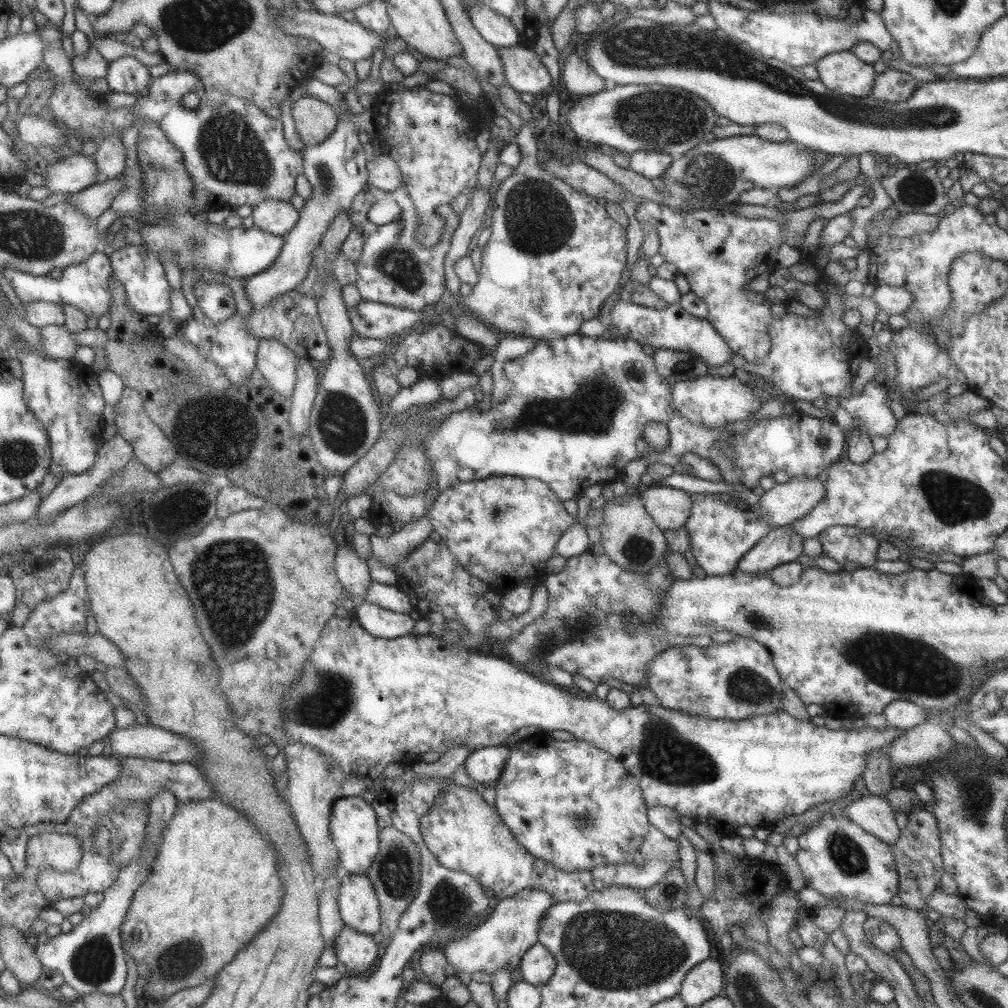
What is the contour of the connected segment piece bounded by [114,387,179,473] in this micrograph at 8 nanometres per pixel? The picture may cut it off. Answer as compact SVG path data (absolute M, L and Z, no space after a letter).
M126 387L123 390L121 399L114 405L114 410L117 414L115 418L117 434L133 444L134 456L150 470L157 473L162 467L172 461L179 460L178 454L171 445L169 438L143 411L141 394L136 389Z

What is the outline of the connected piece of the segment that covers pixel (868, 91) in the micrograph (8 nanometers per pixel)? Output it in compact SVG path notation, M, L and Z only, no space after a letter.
M852 51L833 52L819 60L815 67L819 79L838 94L872 95L877 72L872 64L859 59Z

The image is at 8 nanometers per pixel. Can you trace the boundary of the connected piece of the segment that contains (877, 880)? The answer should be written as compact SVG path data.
M832 809L820 821L797 829L799 843L795 859L805 876L805 884L826 898L834 895L870 904L890 904L898 892L898 871L890 845L852 822L842 810Z

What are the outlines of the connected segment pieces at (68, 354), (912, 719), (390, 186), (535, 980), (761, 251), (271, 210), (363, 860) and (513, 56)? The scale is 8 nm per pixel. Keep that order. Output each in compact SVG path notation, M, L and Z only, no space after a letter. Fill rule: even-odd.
M48 325L41 328L41 348L52 360L72 360L78 347L75 336L65 325Z
M894 700L886 705L883 716L889 726L904 732L926 723L928 711L908 700Z
M377 153L367 162L368 184L391 193L403 184L403 174L397 161L384 153Z
M540 943L533 944L522 957L520 970L525 982L541 988L552 978L556 957Z
M653 200L640 202L635 210L635 217L640 223L650 223L656 228L660 237L660 256L665 262L674 264L679 275L683 275L690 284L691 292L708 306L707 319L720 336L727 340L736 359L754 364L764 363L771 349L768 327L773 317L770 313L772 303L767 300L764 293L747 291L745 286L753 278L775 267L774 256L782 243L779 222L762 217L750 220L749 217L745 218L732 211L718 209L716 206L678 212Z
M266 199L253 207L251 217L257 228L285 237L296 226L299 210L290 201Z
M345 795L336 799L332 805L329 818L329 831L332 841L338 849L340 866L344 873L360 873L370 868L374 857L380 850L380 826L378 817L371 804L368 804L363 796Z
M497 47L497 53L507 84L520 93L520 99L528 104L535 104L533 94L550 92L552 78L542 63L540 56L528 47Z

